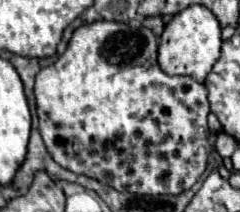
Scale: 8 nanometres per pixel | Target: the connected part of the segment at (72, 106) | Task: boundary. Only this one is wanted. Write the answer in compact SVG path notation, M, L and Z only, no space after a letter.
M95 21L75 29L59 59L35 79L39 133L61 167L93 177L117 191L141 195L179 195L195 185L213 151L207 127L209 101L205 85L191 77L171 77L157 63L157 37L151 29Z

